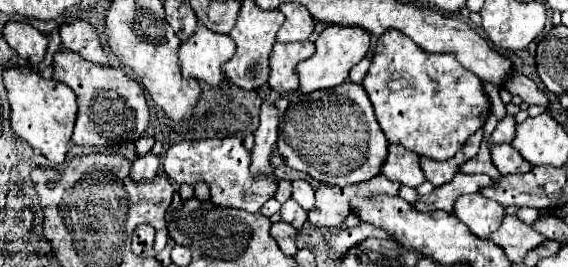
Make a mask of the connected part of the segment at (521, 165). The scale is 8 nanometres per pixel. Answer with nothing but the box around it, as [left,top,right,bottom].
[491,143,533,177]

